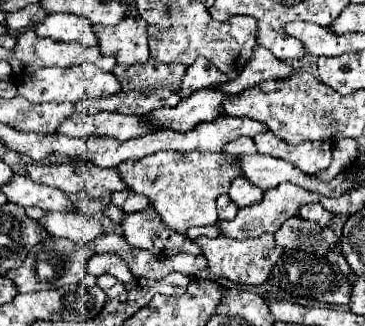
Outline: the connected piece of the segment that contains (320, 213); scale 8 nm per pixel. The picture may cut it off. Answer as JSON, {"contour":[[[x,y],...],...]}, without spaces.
{"contour":[[[306,203],[304,207],[300,207],[298,215],[300,215],[302,219],[316,221],[316,223],[318,223],[318,225],[322,225],[322,227],[326,227],[326,225],[330,223],[330,219],[332,219],[332,213],[330,213],[330,211],[326,211],[320,203]]]}

